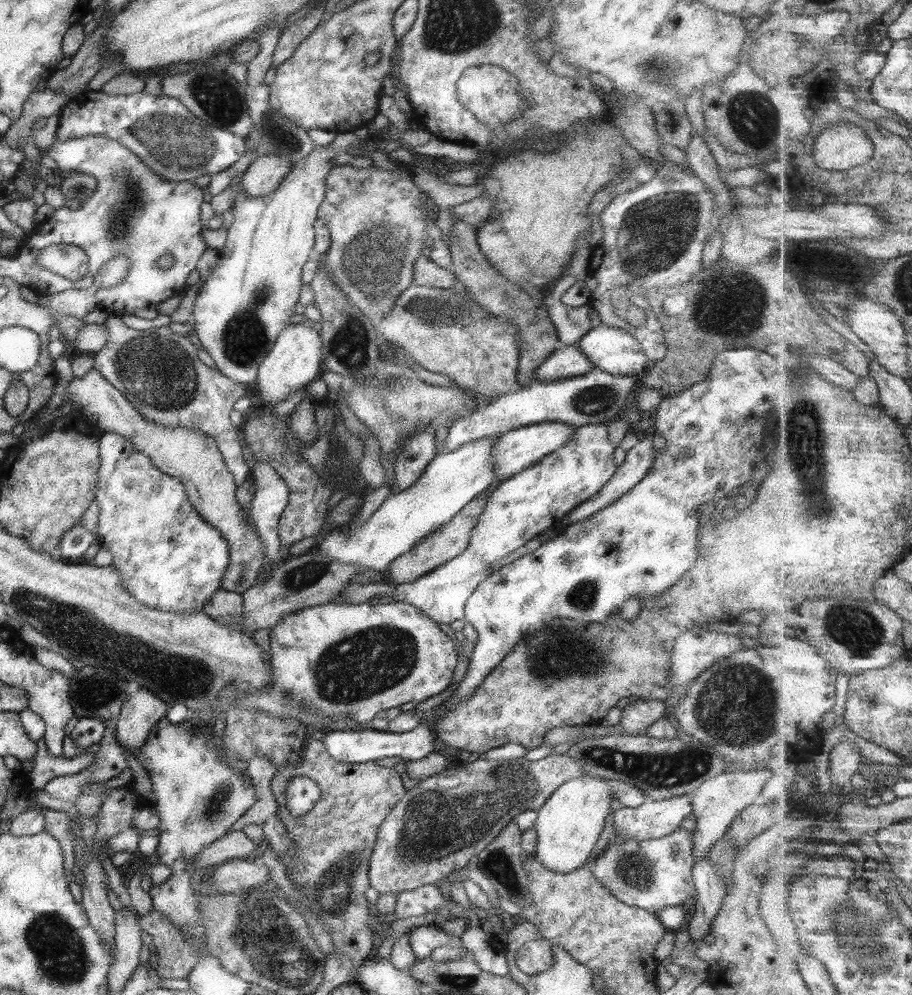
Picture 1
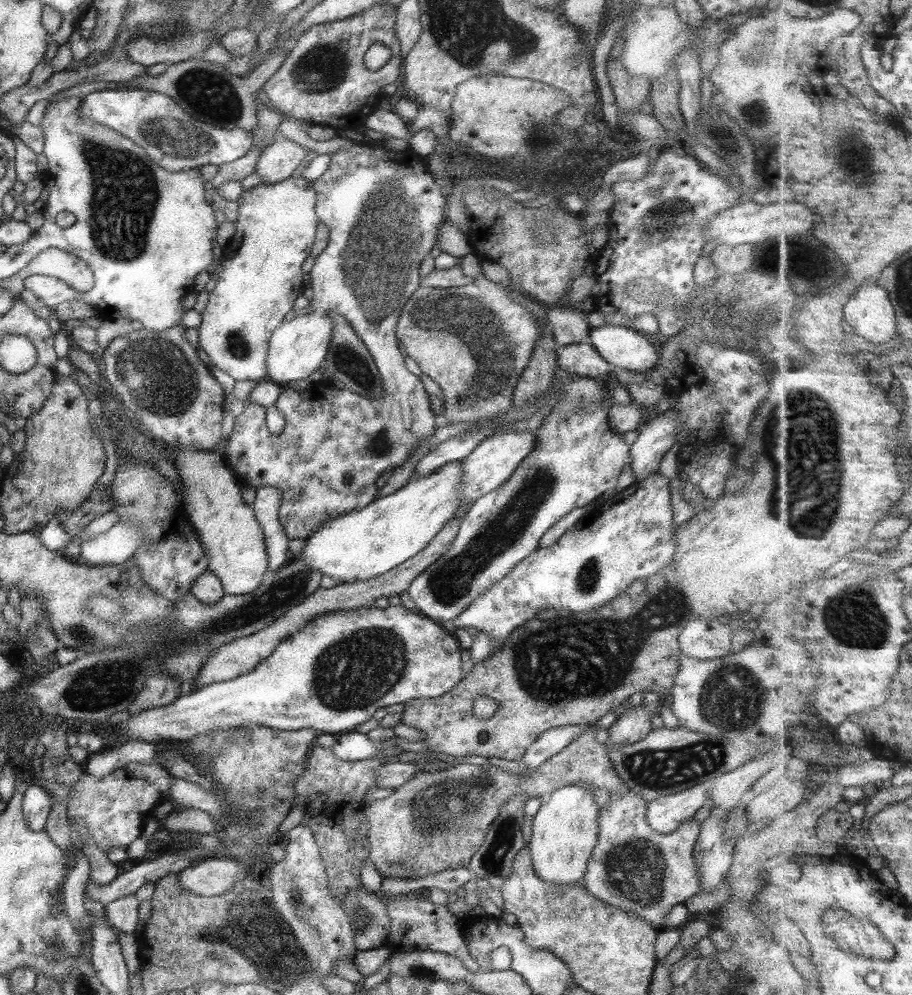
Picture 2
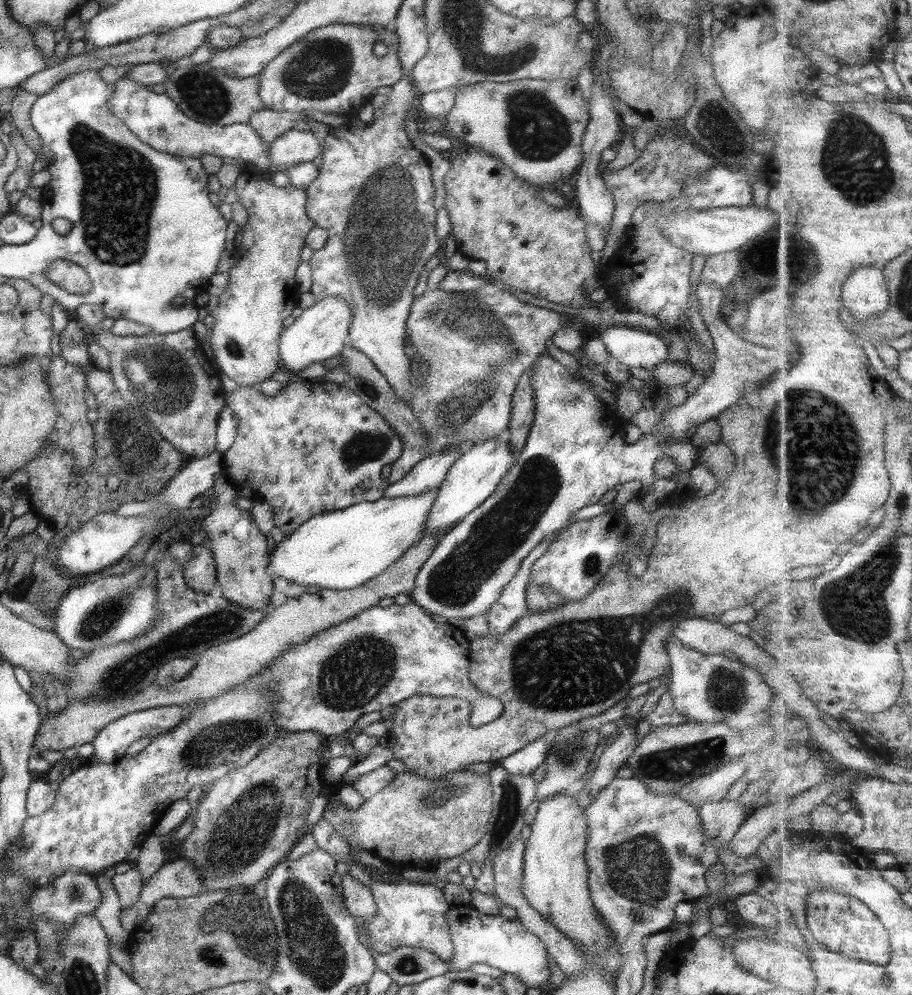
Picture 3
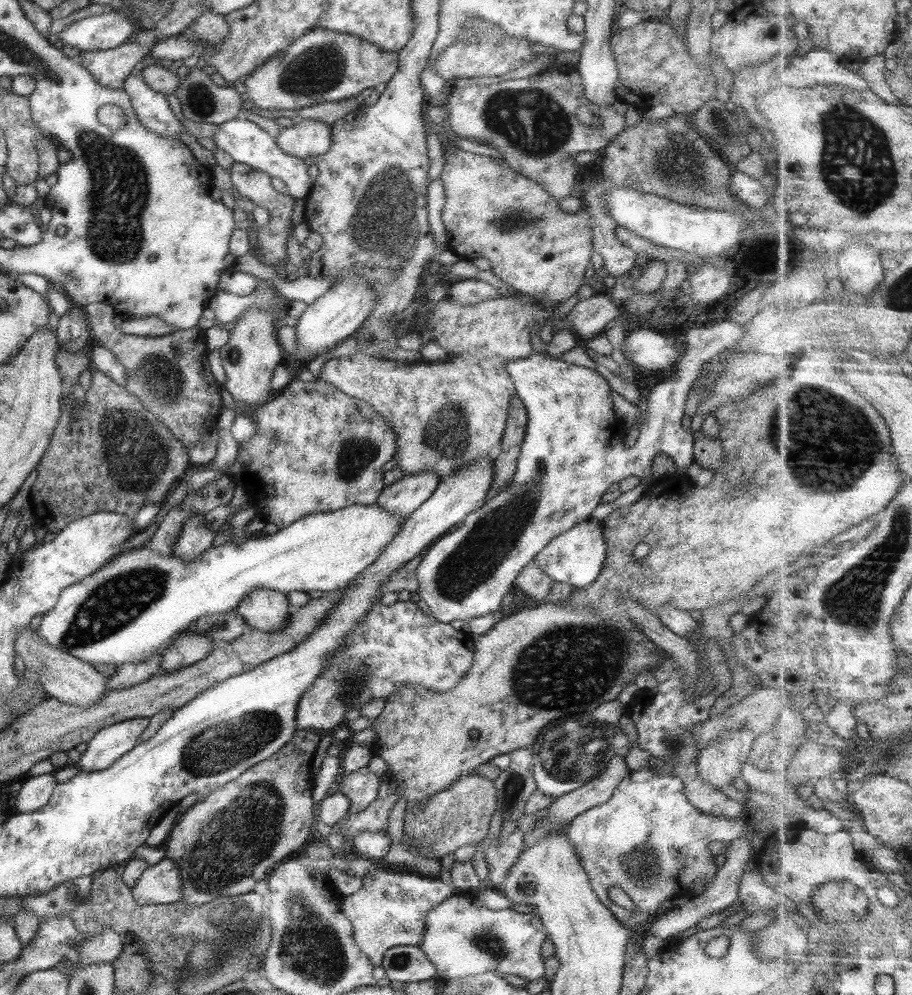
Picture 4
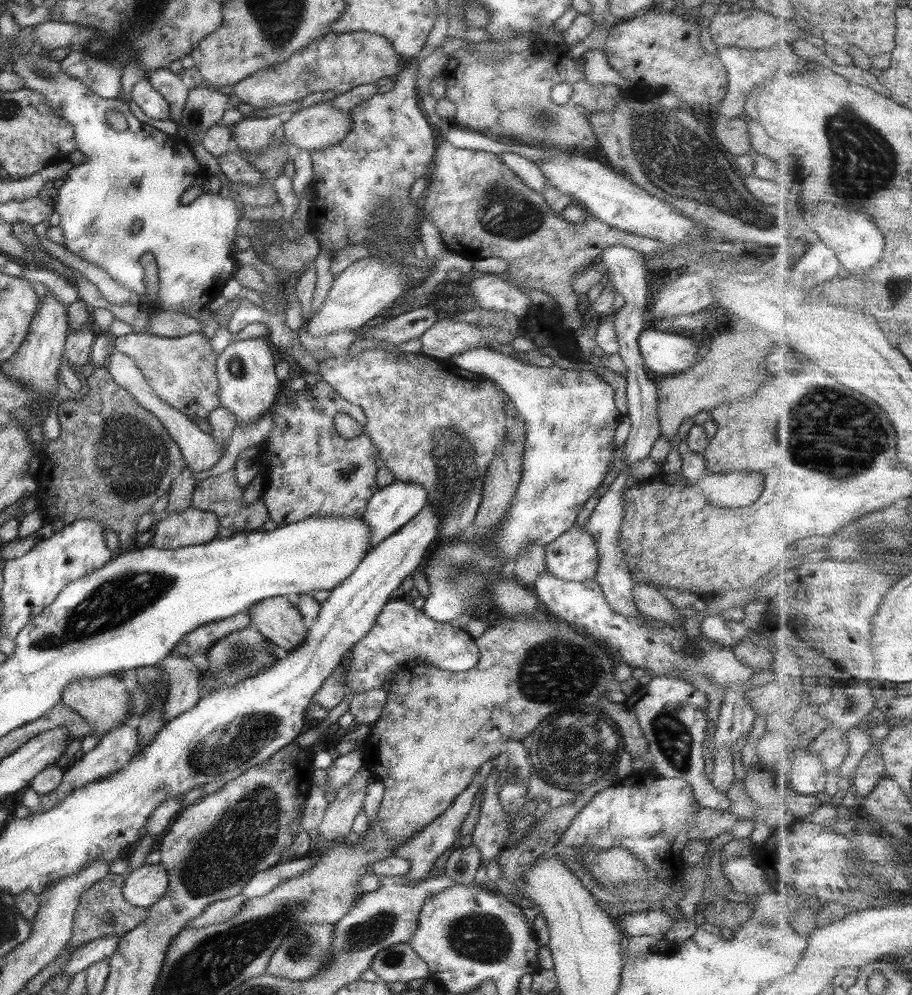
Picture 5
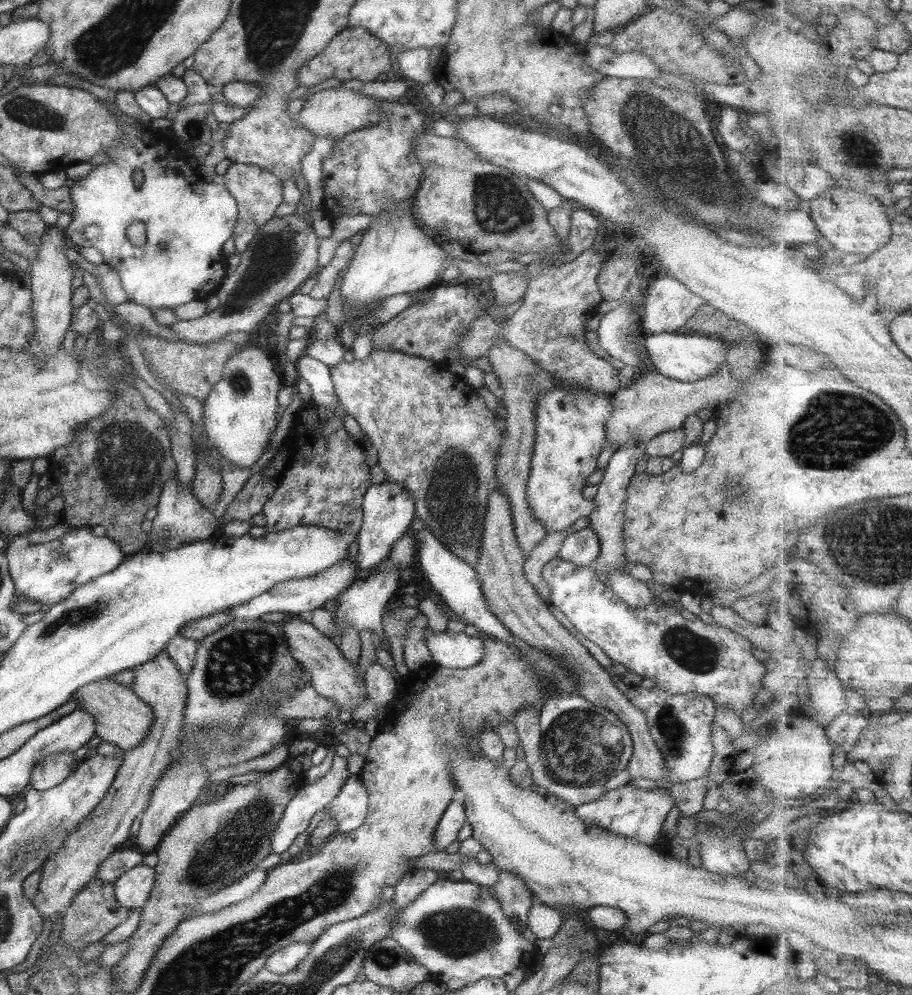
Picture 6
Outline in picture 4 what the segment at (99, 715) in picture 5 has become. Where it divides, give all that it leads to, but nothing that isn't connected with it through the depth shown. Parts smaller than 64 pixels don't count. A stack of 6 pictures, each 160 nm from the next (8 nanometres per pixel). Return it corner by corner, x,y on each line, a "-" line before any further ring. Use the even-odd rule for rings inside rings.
29,627
17,632
17,636
15,636
15,652
23,661
25,671
35,675
35,679
39,681
39,685
49,699
77,706
87,706
107,692
107,678
103,678
87,662
79,661
79,658
75,658
61,650
49,648
47,644
41,642
33,634

